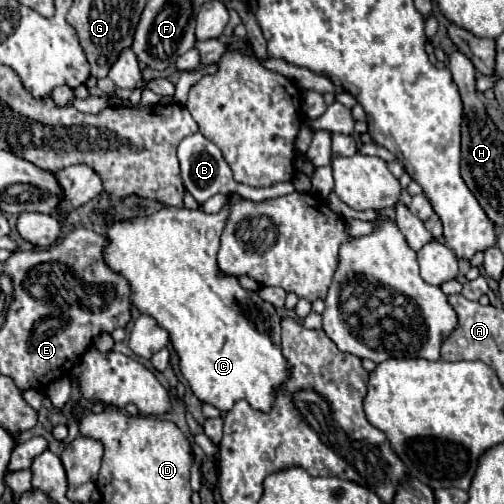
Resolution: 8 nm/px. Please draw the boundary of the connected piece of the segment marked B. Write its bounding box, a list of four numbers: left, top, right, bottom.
[177,132,243,204]

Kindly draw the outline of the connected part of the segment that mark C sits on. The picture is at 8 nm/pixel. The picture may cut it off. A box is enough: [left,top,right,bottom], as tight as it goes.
[105,204,291,412]

